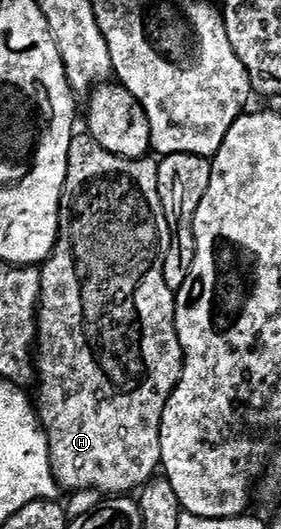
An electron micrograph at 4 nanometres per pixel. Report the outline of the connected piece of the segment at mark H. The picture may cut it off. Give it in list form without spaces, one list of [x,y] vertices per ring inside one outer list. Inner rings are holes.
[[[106,168],[106,172],[86,176],[78,188],[62,188],[58,203],[58,237],[49,256],[40,265],[40,294],[36,309],[36,411],[41,428],[46,432],[51,472],[59,489],[94,488],[99,494],[126,494],[145,484],[159,467],[161,411],[182,373],[182,347],[174,325],[175,289],[166,278],[169,245],[170,231],[162,203],[150,200],[150,196],[142,192],[142,184],[138,184],[130,172],[122,172],[122,168]]]

